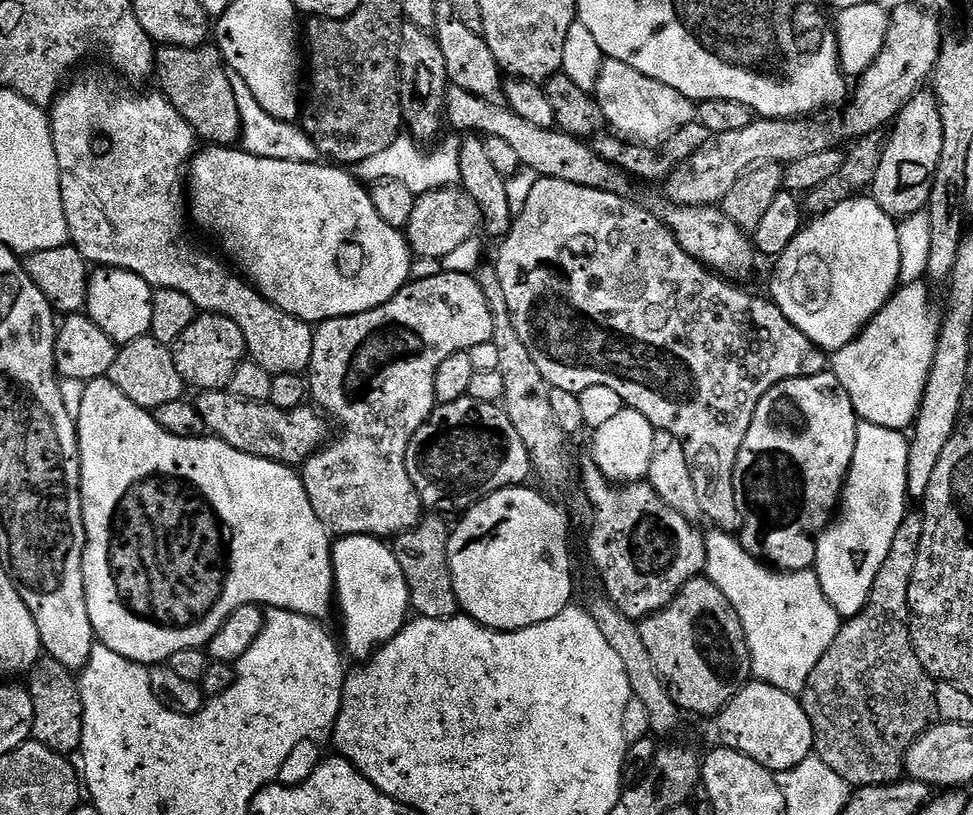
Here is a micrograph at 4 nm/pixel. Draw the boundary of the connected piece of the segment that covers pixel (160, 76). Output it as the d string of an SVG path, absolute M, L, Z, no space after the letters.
M204 44L198 48L174 47L163 45L156 51L155 79L159 80L159 91L167 97L171 105L186 118L186 122L195 128L197 137L212 146L232 146L241 139L241 114L238 111L237 98L229 82L229 71L220 55L220 49L212 44Z

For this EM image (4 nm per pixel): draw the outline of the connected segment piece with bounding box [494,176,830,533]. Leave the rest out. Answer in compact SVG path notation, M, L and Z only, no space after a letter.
M539 177L534 186L534 190L530 190L530 194L523 197L521 206L515 213L512 228L509 230L507 236L503 237L500 248L500 253L494 259L498 280L500 280L503 293L506 294L506 301L509 307L509 314L512 316L513 326L516 328L522 342L526 344L526 348L530 350L530 355L534 358L535 365L542 372L542 377L546 380L551 389L566 390L579 394L582 390L590 390L590 386L610 386L610 390L615 390L619 396L624 400L625 405L634 410L638 410L638 414L642 414L651 422L652 427L661 431L674 434L674 438L678 438L682 442L682 446L686 450L686 458L692 467L692 477L697 486L698 499L701 503L701 510L703 512L703 519L713 520L715 527L722 532L735 533L741 527L742 521L740 518L740 505L736 498L736 487L732 484L732 477L736 475L736 459L740 453L742 442L746 438L746 430L750 430L750 424L754 418L754 412L758 406L758 402L762 402L762 398L774 386L778 386L783 380L793 380L799 376L816 376L819 372L825 371L829 367L830 360L826 355L824 349L819 348L810 338L806 338L806 334L799 332L795 326L792 325L786 318L786 314L782 314L782 310L771 299L765 298L763 300L760 296L751 296L748 292L743 292L740 288L735 288L735 283L729 282L727 279L721 278L717 273L707 269L700 264L690 254L686 254L686 250L682 250L682 246L674 238L674 234L660 219L654 215L647 207L644 208L640 204L635 204L632 198L628 196L619 196L618 194L610 194L603 192L597 188L587 188L586 186L574 186L574 182L562 182L558 178Z

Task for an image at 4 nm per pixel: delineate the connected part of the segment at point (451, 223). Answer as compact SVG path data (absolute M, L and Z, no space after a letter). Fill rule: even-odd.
M463 187L439 188L433 192L421 192L414 202L414 211L410 213L410 222L406 229L408 247L413 257L442 262L458 246L473 239L482 228L480 210L474 198Z

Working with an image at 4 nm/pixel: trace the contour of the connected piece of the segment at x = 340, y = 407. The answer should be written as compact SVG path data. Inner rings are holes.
M437 271L437 276L428 276L425 280L409 282L403 290L394 294L390 302L378 306L374 310L366 310L362 314L353 316L339 316L333 320L325 320L314 332L314 354L310 354L310 366L306 373L308 390L317 409L323 410L331 419L340 423L340 437L333 439L327 446L320 448L315 455L309 456L302 465L302 479L304 489L310 498L310 506L314 506L314 514L322 522L322 526L333 537L341 536L375 536L377 538L395 538L406 530L418 526L425 519L426 509L418 490L414 490L414 482L410 482L410 474L406 470L406 450L414 438L414 434L432 416L432 411L438 407L434 394L434 378L438 374L438 366L450 358L450 354L467 352L474 346L493 343L492 335L495 332L494 318L491 307L483 293L475 275L466 272Z

